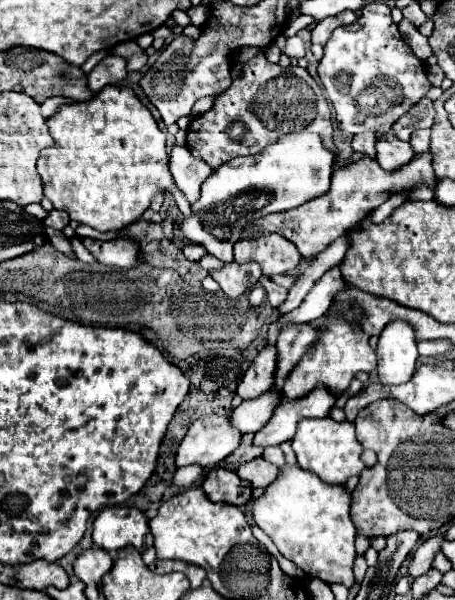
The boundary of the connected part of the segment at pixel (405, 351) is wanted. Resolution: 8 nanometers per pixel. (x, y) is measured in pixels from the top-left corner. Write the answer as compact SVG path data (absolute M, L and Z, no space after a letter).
M390 321L378 339L378 379L382 385L410 381L416 371L416 329L406 321Z

